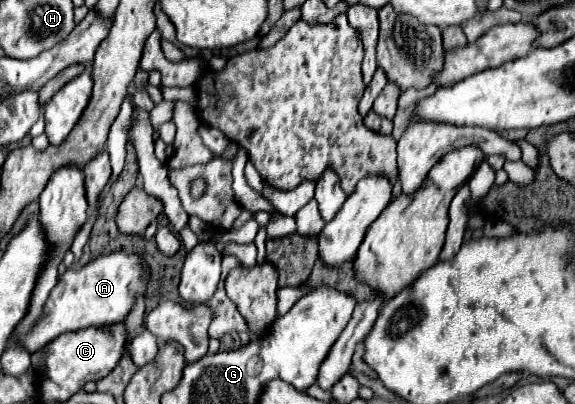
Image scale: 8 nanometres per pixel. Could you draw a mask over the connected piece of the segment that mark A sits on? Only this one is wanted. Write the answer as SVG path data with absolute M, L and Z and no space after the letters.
M110 253L90 261L80 269L68 269L52 289L52 295L44 303L42 315L36 319L32 329L16 337L18 345L32 355L66 331L106 327L122 321L130 313L136 293L146 293L148 289L148 281L142 277L140 263L142 259L138 255Z

